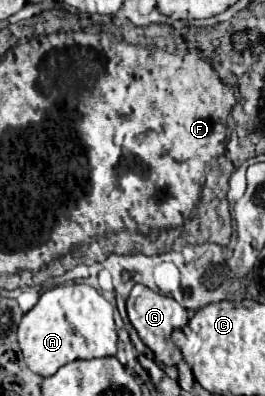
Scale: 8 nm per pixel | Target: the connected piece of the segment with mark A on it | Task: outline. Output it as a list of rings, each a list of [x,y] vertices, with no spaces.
[[[89,284],[49,288],[23,316],[17,330],[17,340],[27,368],[43,378],[53,376],[63,364],[73,360],[115,356],[117,330],[113,322],[113,306]]]

